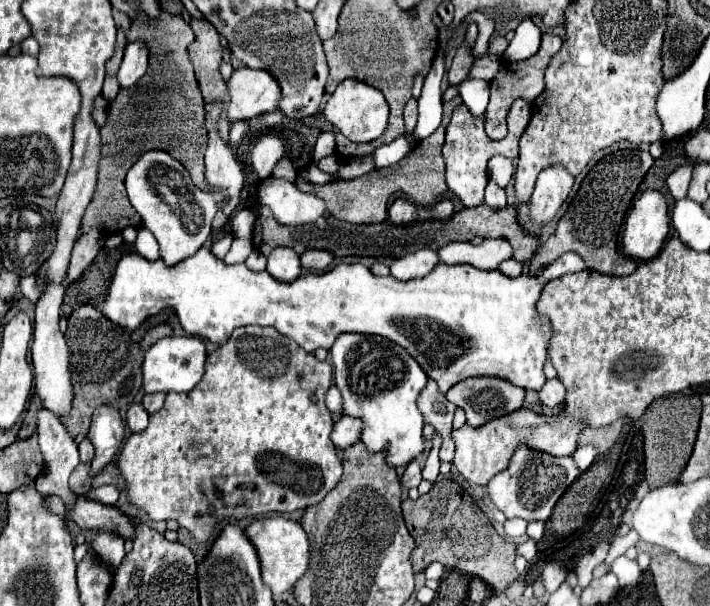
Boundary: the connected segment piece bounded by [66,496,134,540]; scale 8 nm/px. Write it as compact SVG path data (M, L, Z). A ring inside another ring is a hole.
M76 496L76 502L66 512L66 518L76 522L80 528L90 528L94 532L112 530L112 532L124 536L126 540L134 538L134 526L126 514L122 514L114 506L100 504L86 496Z

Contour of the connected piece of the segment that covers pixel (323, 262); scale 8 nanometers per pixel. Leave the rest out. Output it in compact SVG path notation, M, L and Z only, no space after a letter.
M308 250L302 256L302 266L308 270L324 270L332 262L332 254L326 250Z

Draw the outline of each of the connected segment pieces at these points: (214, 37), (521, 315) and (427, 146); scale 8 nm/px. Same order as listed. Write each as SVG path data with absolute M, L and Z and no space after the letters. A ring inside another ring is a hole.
M192 18L190 26L196 34L196 40L188 46L188 54L190 54L190 62L194 64L204 102L208 104L212 100L216 102L222 100L222 106L224 106L228 102L228 94L226 94L226 82L222 80L218 70L222 62L220 36L216 28L206 20Z
M200 248L194 256L178 262L176 266L166 266L160 260L146 260L140 254L132 252L122 256L116 266L112 286L106 302L98 306L114 324L120 328L136 330L150 316L156 316L164 308L174 308L181 319L181 326L186 334L202 336L212 344L224 344L234 328L260 324L272 326L280 334L298 342L306 352L316 348L330 348L334 340L344 332L358 334L378 334L384 336L402 348L406 348L416 362L424 368L428 378L432 378L440 392L448 392L460 380L472 376L494 376L510 380L516 386L526 390L540 390L546 382L544 362L548 360L548 344L552 336L552 326L548 318L542 318L536 310L536 302L542 294L542 286L554 278L564 276L566 272L586 270L584 260L574 254L562 254L556 262L546 266L540 276L522 274L518 278L508 278L498 270L478 270L470 264L444 264L438 262L432 272L422 278L400 282L394 276L374 276L362 264L338 264L328 272L304 272L296 282L280 282L272 278L266 270L254 272L248 270L244 262L236 266L226 266L216 258L210 248Z
M456 96L450 102L444 102L444 116L442 116L442 124L438 126L438 130L428 136L426 140L418 142L414 152L400 160L398 166L390 166L390 168L380 168L374 170L370 174L364 174L360 178L354 180L346 180L346 182L336 182L336 184L328 184L328 186L316 186L316 196L322 198L328 204L328 212L334 214L340 220L352 222L352 224L376 224L376 222L384 222L388 218L388 200L394 192L404 192L404 196L408 196L410 200L414 200L420 206L430 206L436 202L438 194L444 194L448 190L446 180L444 180L444 158L442 158L442 146L444 146L444 132L446 126L450 122L450 116L454 112L454 108L462 104L462 98Z

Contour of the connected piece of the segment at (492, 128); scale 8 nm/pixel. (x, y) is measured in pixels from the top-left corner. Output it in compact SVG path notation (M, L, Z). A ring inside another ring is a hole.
M544 34L538 54L534 54L532 58L522 60L522 62L504 62L502 64L498 76L490 82L492 94L490 94L490 104L488 104L488 110L486 110L486 134L492 140L502 140L504 138L506 116L508 116L514 100L522 98L526 102L534 102L534 98L542 94L542 90L544 90L544 70L546 70L550 58L560 50L560 46L562 46L562 38L558 38L554 34Z

